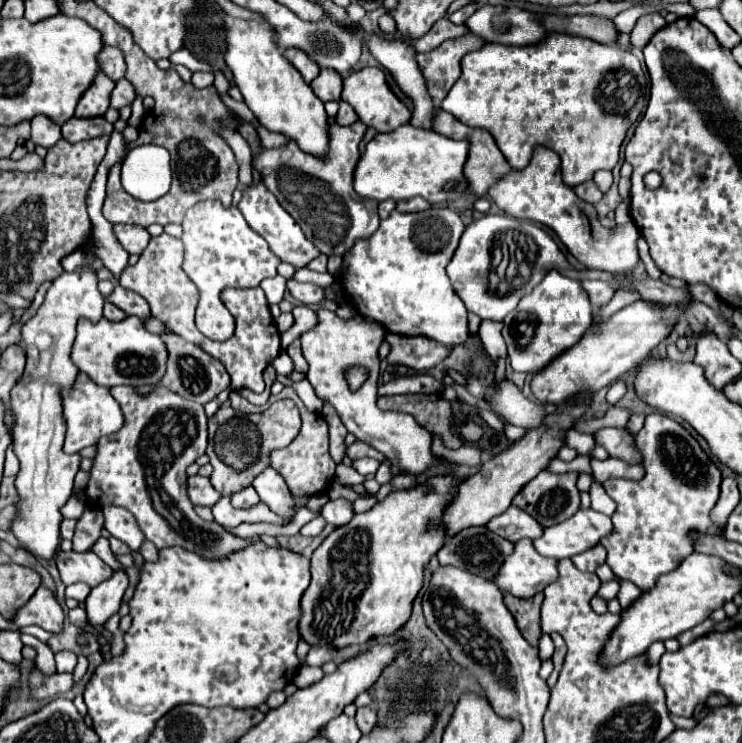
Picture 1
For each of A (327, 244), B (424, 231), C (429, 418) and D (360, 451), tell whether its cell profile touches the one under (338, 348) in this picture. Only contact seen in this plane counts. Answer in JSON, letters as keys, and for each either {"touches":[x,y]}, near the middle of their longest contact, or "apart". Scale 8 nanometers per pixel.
{"A":"apart","B":{"touches":[372,320]},"C":{"touches":[405,413]},"D":{"touches":[373,447]}}

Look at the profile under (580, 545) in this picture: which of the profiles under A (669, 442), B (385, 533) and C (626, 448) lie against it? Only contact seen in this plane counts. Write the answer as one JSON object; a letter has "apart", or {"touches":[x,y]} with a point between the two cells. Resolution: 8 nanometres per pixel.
{"A":{"touches":[609,532]},"B":"apart","C":"apart"}

